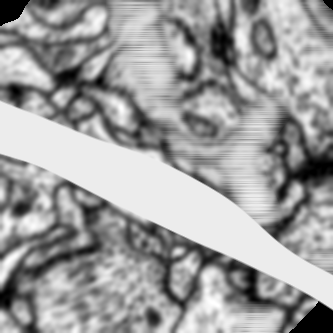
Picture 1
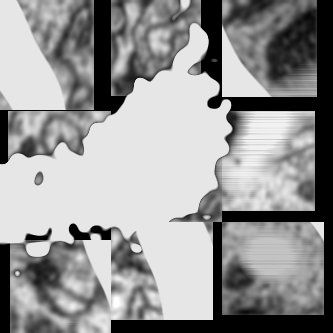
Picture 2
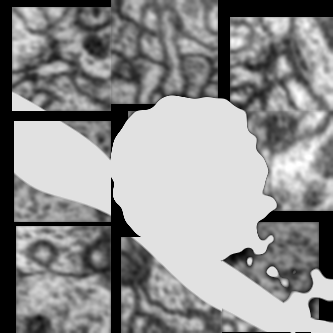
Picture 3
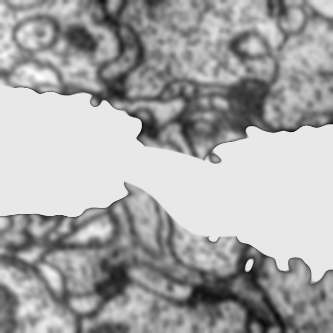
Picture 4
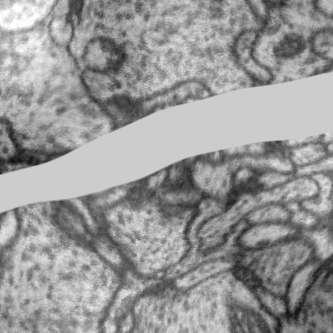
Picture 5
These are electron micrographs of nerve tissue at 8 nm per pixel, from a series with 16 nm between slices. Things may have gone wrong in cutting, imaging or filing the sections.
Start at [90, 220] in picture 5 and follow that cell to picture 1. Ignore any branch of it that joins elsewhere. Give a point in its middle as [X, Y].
[239, 277]

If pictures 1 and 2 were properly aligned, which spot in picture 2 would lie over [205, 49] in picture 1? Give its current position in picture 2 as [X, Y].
[54, 253]

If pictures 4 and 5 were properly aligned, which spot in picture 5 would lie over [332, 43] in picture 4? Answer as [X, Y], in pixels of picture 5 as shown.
[21, 56]

